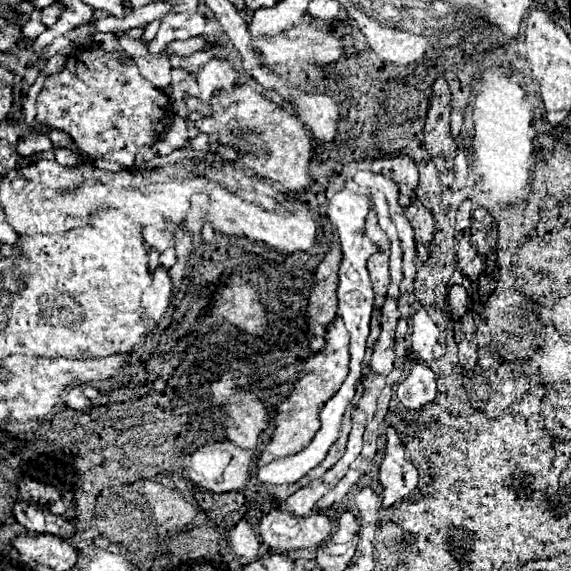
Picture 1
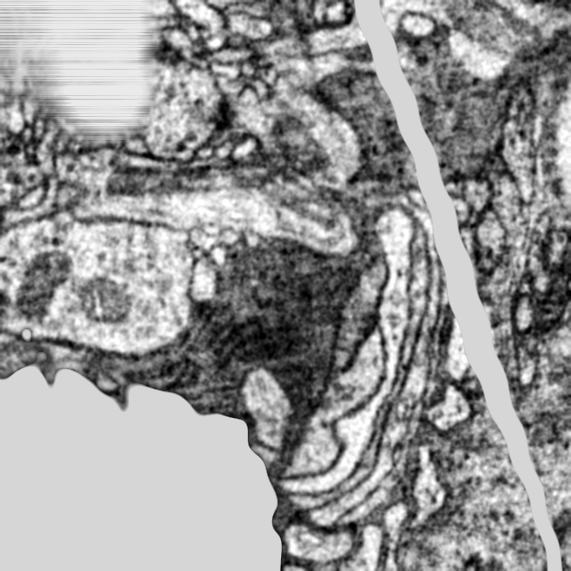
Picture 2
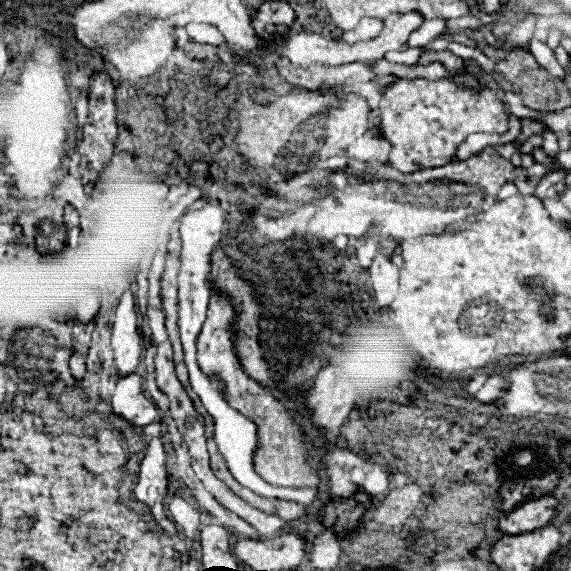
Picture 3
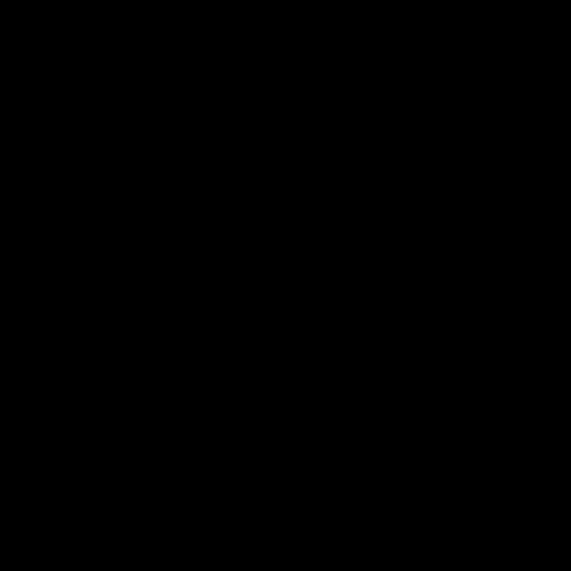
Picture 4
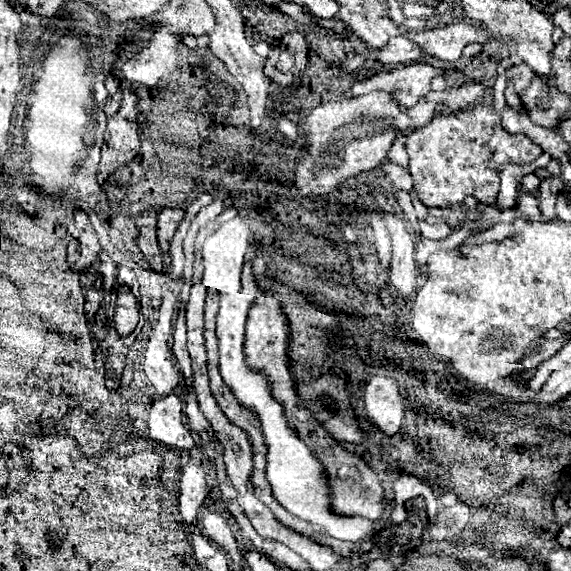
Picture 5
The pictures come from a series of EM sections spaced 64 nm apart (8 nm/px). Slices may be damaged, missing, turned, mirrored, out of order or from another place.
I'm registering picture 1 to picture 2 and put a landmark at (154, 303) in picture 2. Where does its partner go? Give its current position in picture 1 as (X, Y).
(111, 307)

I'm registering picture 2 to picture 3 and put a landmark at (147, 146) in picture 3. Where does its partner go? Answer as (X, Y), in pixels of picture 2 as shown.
(468, 142)

